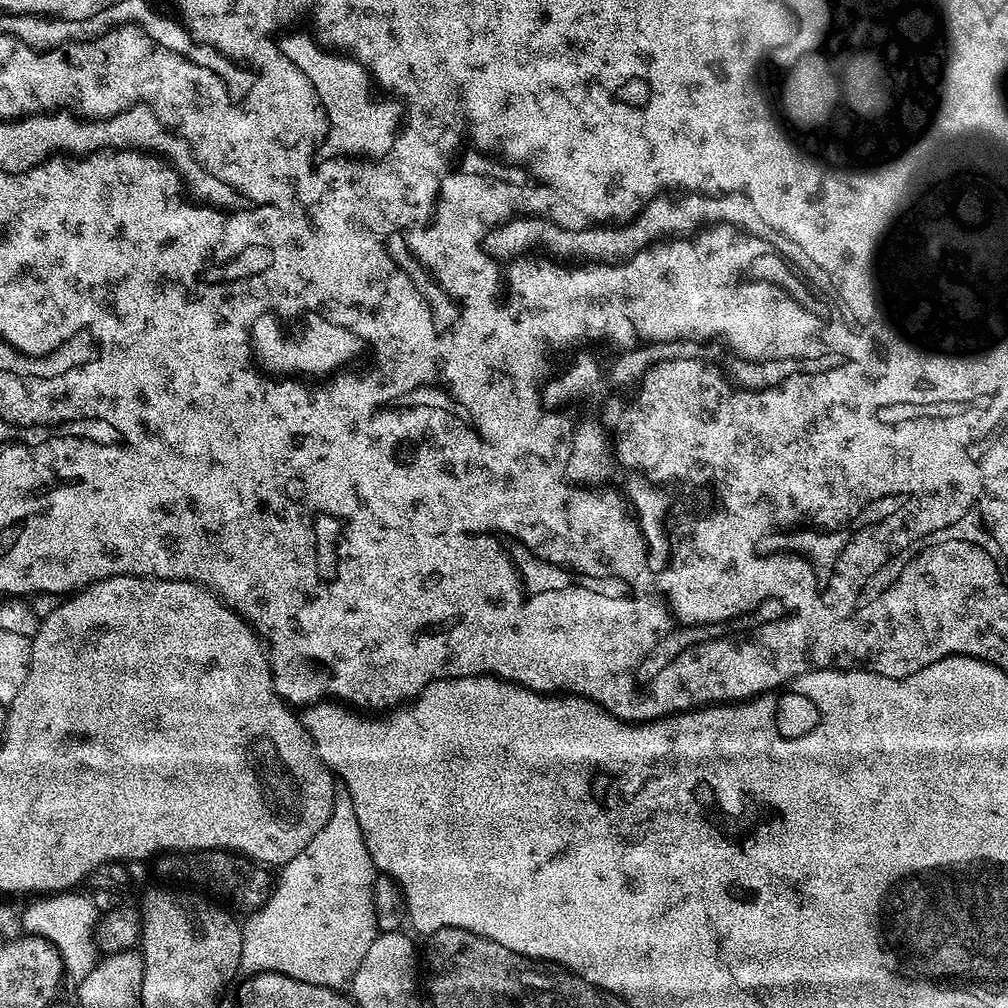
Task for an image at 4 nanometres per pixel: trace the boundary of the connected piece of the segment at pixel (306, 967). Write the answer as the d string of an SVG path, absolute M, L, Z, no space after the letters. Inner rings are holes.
M348 820L348 828L340 828L340 832L318 830L318 834L310 838L308 845L279 869L280 881L275 881L272 895L260 909L249 915L252 917L248 921L243 921L239 969L241 973L277 972L292 976L298 982L310 982L314 986L334 989L339 989L351 981L358 966L362 966L362 958L368 956L370 946L378 935L378 929L374 902L352 904L352 872L344 872L344 868L352 868L352 860L344 860L348 852L340 852L340 856L336 856L336 848L332 848L332 844L352 844L352 856L370 856L358 820ZM348 828L356 828L356 836L352 836Z

